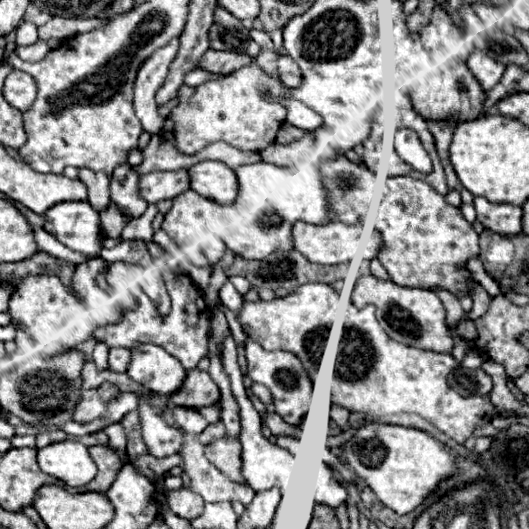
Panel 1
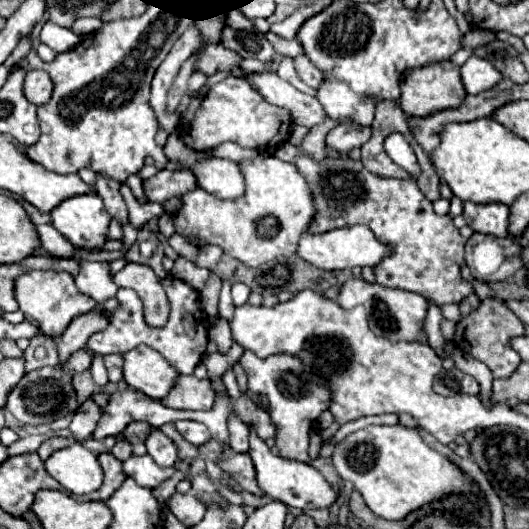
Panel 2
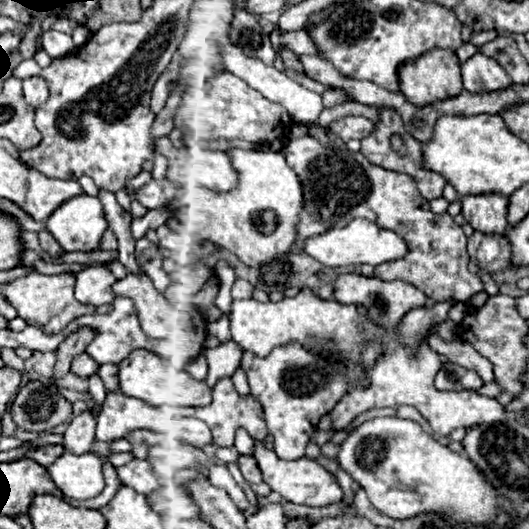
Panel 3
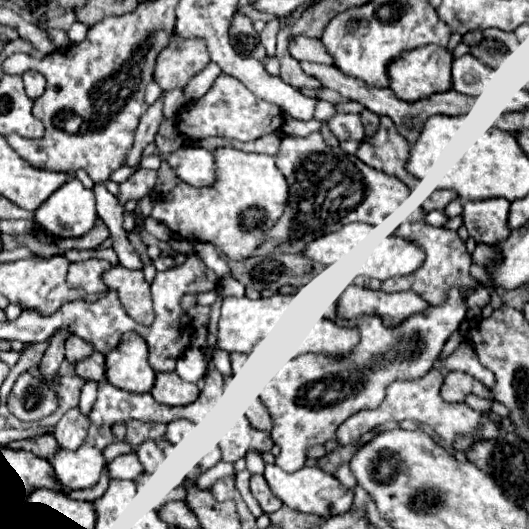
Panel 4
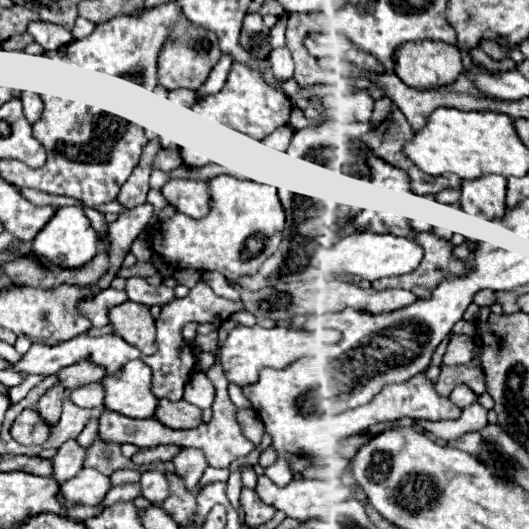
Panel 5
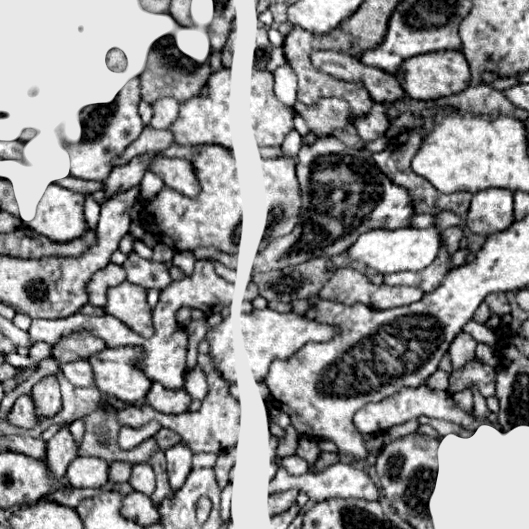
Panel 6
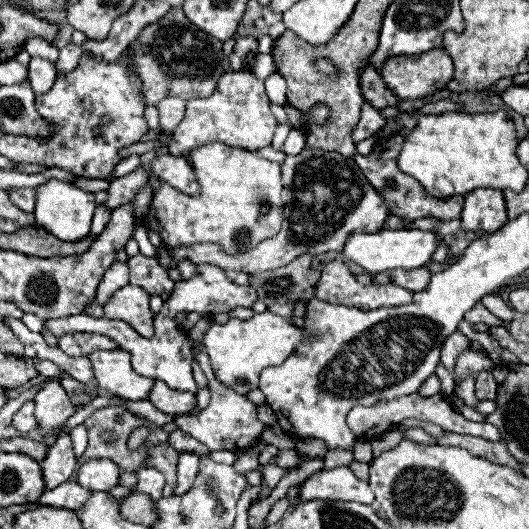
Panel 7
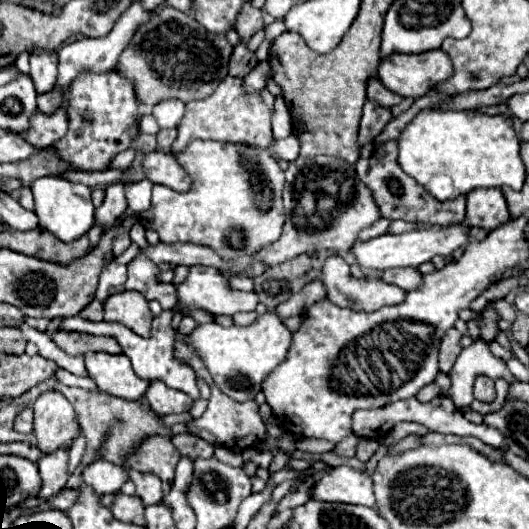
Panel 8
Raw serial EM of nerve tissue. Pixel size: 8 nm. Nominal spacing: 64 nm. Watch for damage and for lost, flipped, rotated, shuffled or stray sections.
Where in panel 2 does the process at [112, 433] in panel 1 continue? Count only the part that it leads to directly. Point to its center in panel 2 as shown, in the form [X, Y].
[122, 449]

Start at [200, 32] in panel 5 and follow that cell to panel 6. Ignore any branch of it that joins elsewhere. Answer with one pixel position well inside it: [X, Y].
[174, 64]

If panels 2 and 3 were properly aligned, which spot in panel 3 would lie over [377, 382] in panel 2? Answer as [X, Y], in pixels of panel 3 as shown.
[378, 376]

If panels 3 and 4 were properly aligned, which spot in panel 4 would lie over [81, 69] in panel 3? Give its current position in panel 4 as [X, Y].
[80, 61]

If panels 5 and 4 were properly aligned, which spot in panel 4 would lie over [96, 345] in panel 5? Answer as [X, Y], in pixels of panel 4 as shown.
[90, 313]

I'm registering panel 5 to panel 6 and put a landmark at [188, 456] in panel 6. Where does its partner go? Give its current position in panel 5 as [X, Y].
[199, 469]

